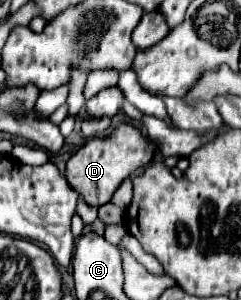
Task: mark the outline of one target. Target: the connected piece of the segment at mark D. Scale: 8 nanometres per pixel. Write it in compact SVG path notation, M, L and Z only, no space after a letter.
M121 123L111 137L89 139L81 149L77 149L65 165L65 179L87 205L101 207L111 201L113 193L123 183L123 179L127 179L135 169L151 163L153 151L153 141L145 139L141 131L131 123Z

